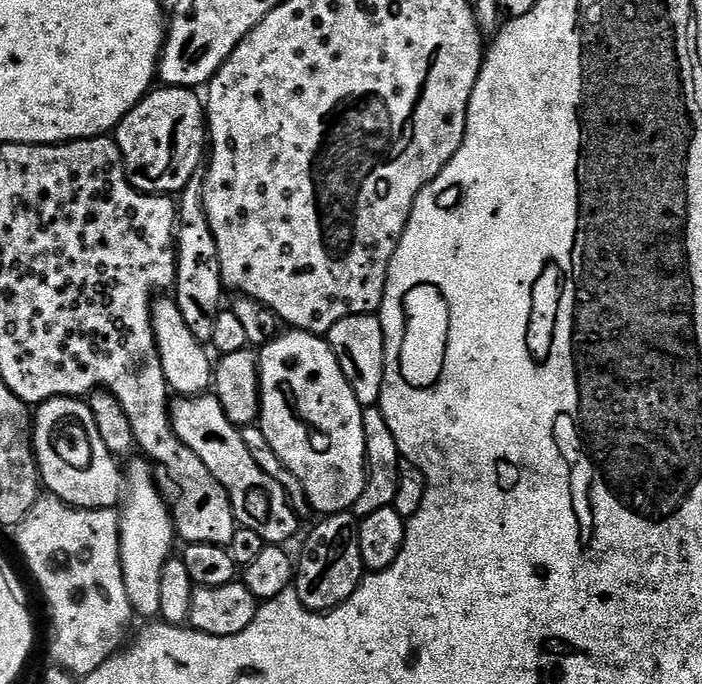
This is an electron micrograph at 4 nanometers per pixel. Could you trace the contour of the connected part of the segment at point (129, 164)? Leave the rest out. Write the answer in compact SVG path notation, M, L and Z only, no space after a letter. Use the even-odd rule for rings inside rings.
M157 87L134 106L120 120L114 129L114 139L120 147L124 159L124 173L128 176L130 186L134 186L147 196L172 196L183 192L184 187L201 171L200 159L206 156L206 141L210 133L206 127L206 104L200 100L191 88Z

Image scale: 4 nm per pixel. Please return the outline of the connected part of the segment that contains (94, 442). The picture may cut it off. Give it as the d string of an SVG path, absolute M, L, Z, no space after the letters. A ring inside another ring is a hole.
M55 396L45 404L39 405L34 412L34 431L32 443L36 450L36 465L40 467L43 487L51 495L58 497L72 508L116 508L126 492L126 476L119 468L117 457L106 450L94 414L83 399L70 396Z

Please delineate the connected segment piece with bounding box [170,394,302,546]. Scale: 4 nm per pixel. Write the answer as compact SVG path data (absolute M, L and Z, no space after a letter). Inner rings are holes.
M215 395L173 399L170 415L178 438L182 438L182 442L206 462L206 470L210 470L210 474L214 474L227 490L239 527L254 530L254 534L258 534L268 546L284 546L289 543L287 540L295 538L302 524L301 517L290 506L280 483L254 462L250 450L246 450L243 431L228 421L226 410L222 410Z

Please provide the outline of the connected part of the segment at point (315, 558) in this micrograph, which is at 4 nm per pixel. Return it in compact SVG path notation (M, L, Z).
M347 511L337 512L335 516L324 516L321 521L309 534L300 560L298 556L294 591L302 606L323 614L339 608L356 593L366 575L366 569L362 562L360 520L351 511Z

